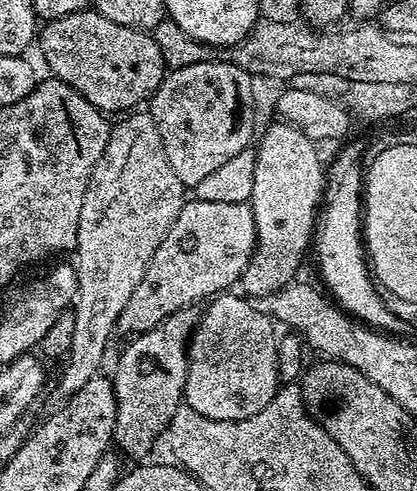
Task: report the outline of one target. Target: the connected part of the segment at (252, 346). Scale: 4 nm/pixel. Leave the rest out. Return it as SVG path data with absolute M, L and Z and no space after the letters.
M220 293L206 304L207 312L202 312L189 344L187 384L183 390L186 406L217 421L241 421L253 417L253 413L261 413L281 386L278 379L279 345L272 316L266 310L258 311L250 298L231 294L235 293Z

